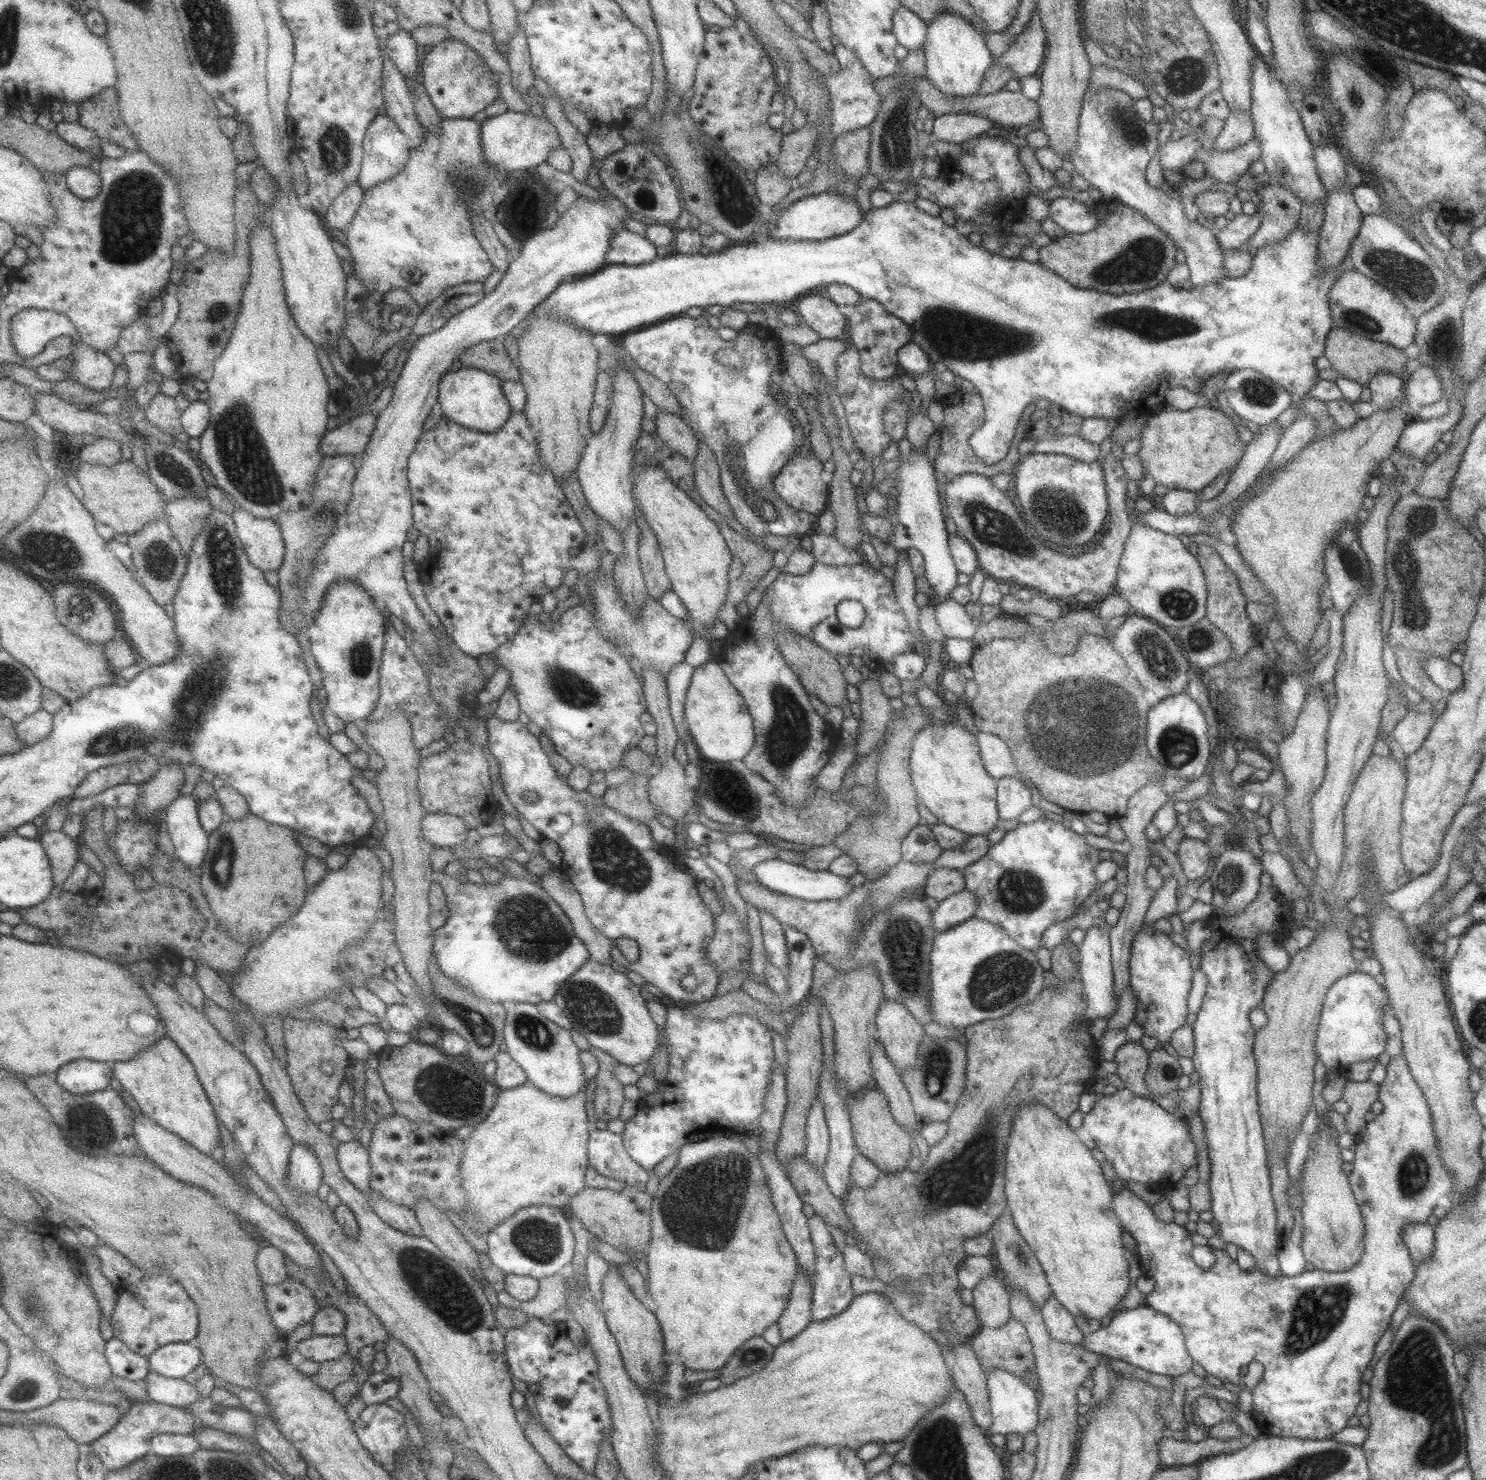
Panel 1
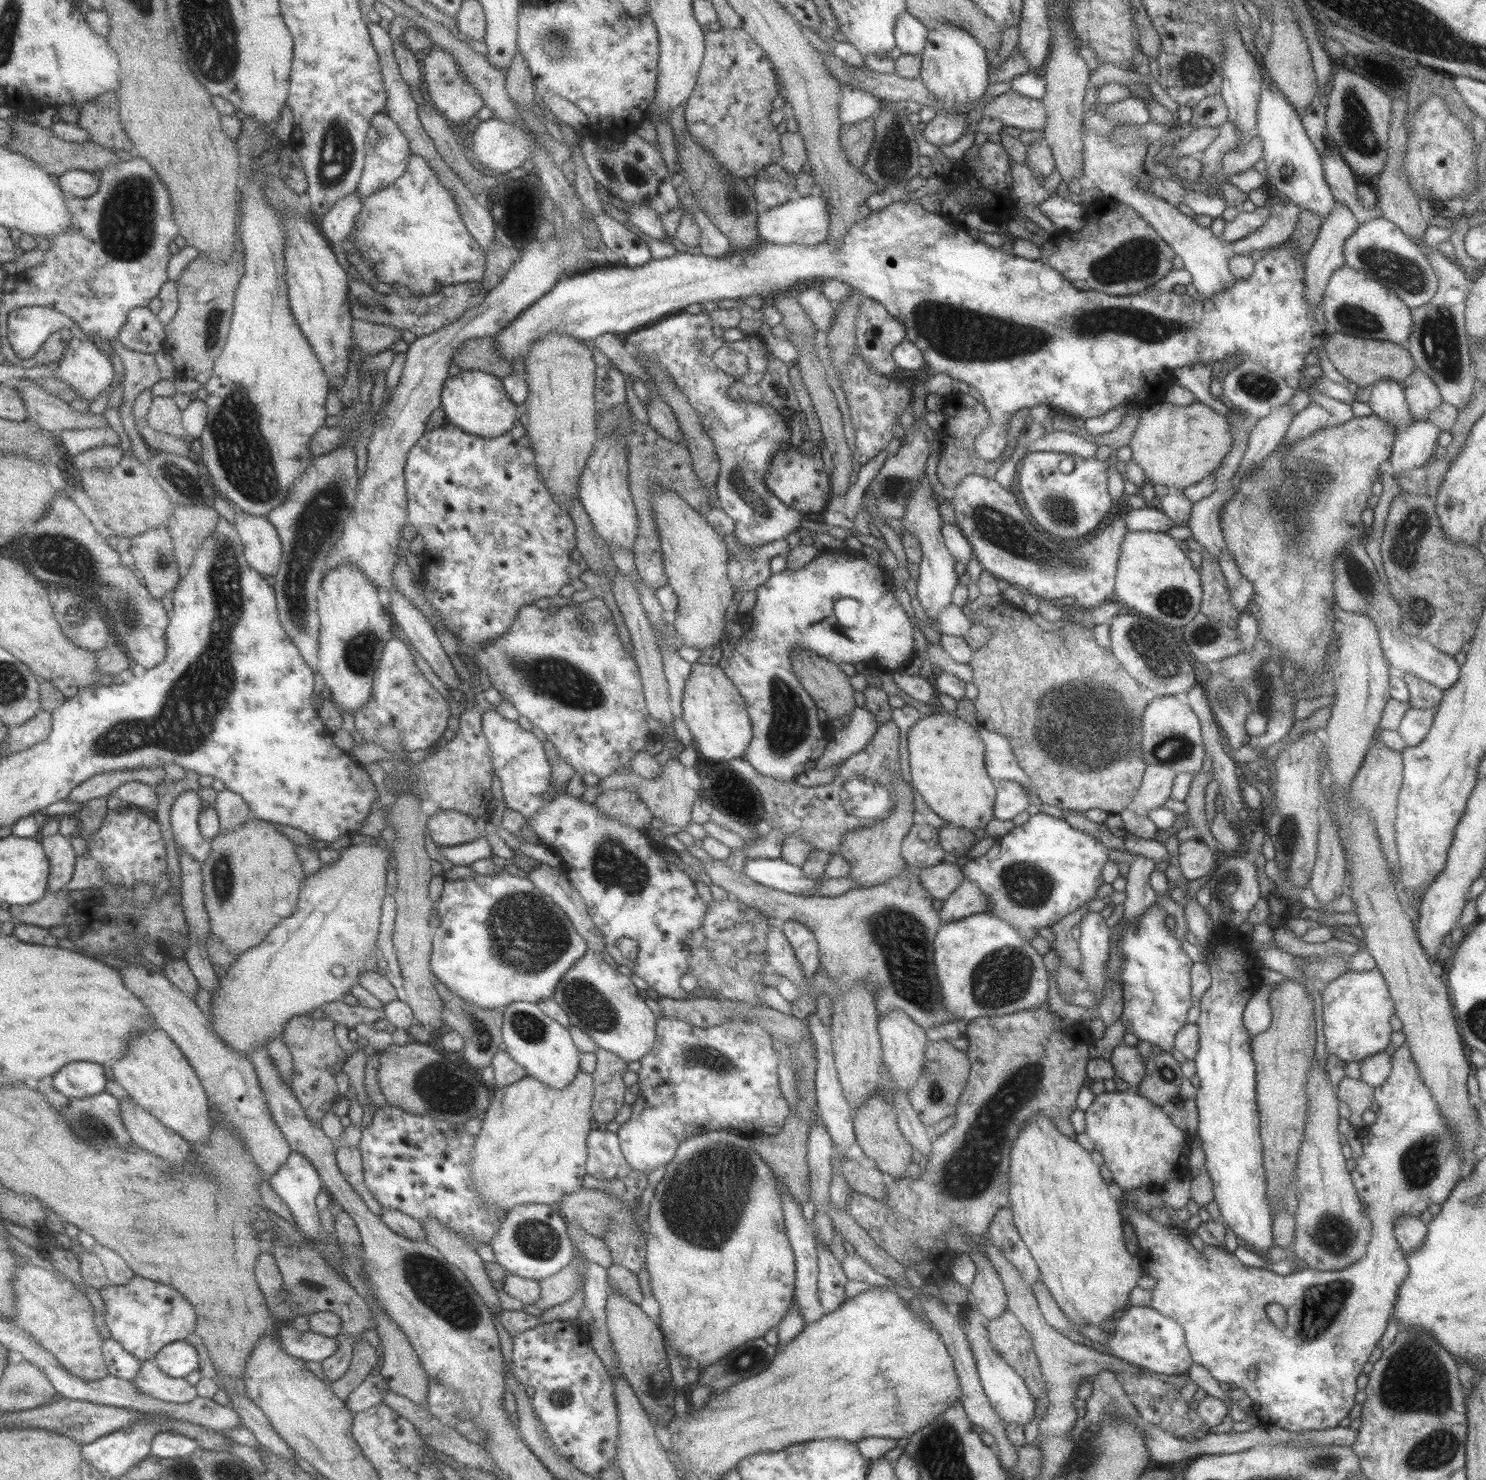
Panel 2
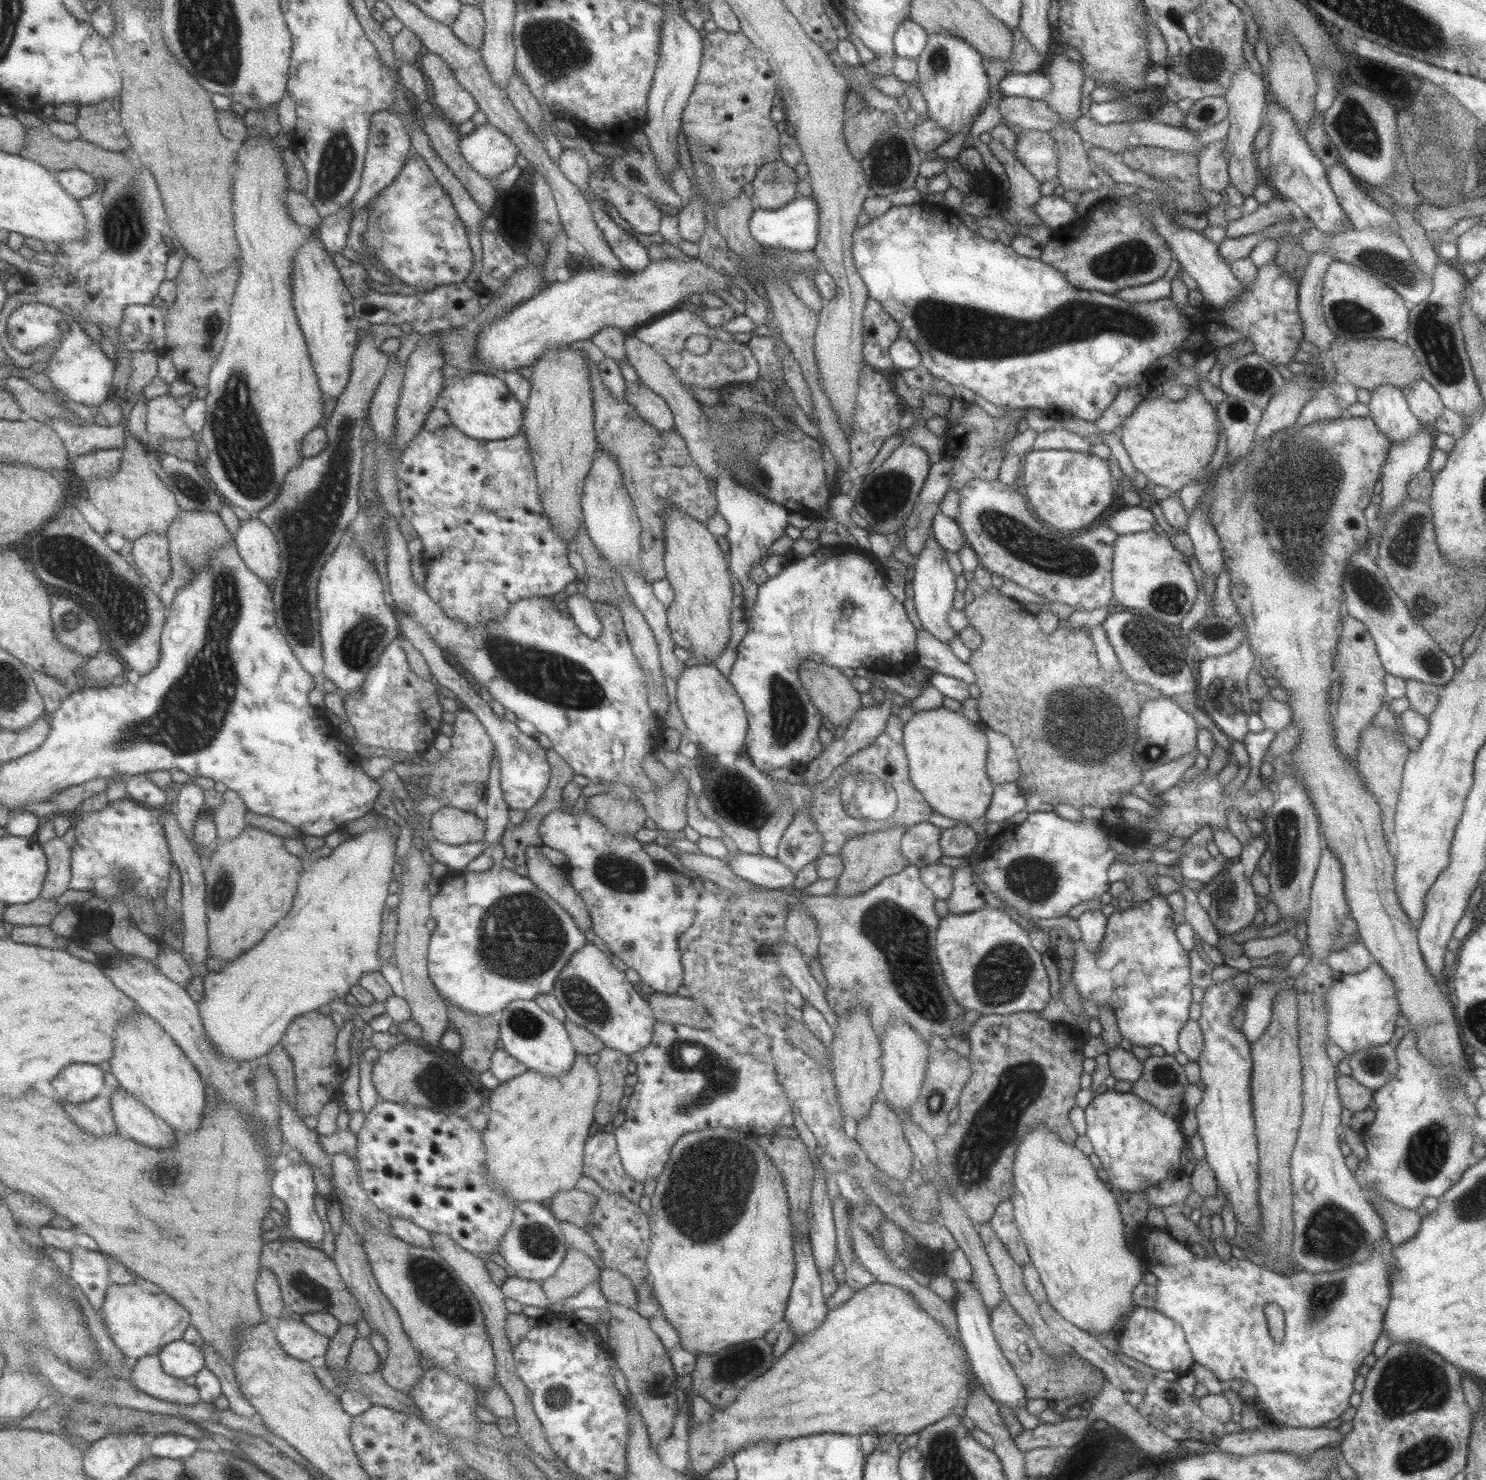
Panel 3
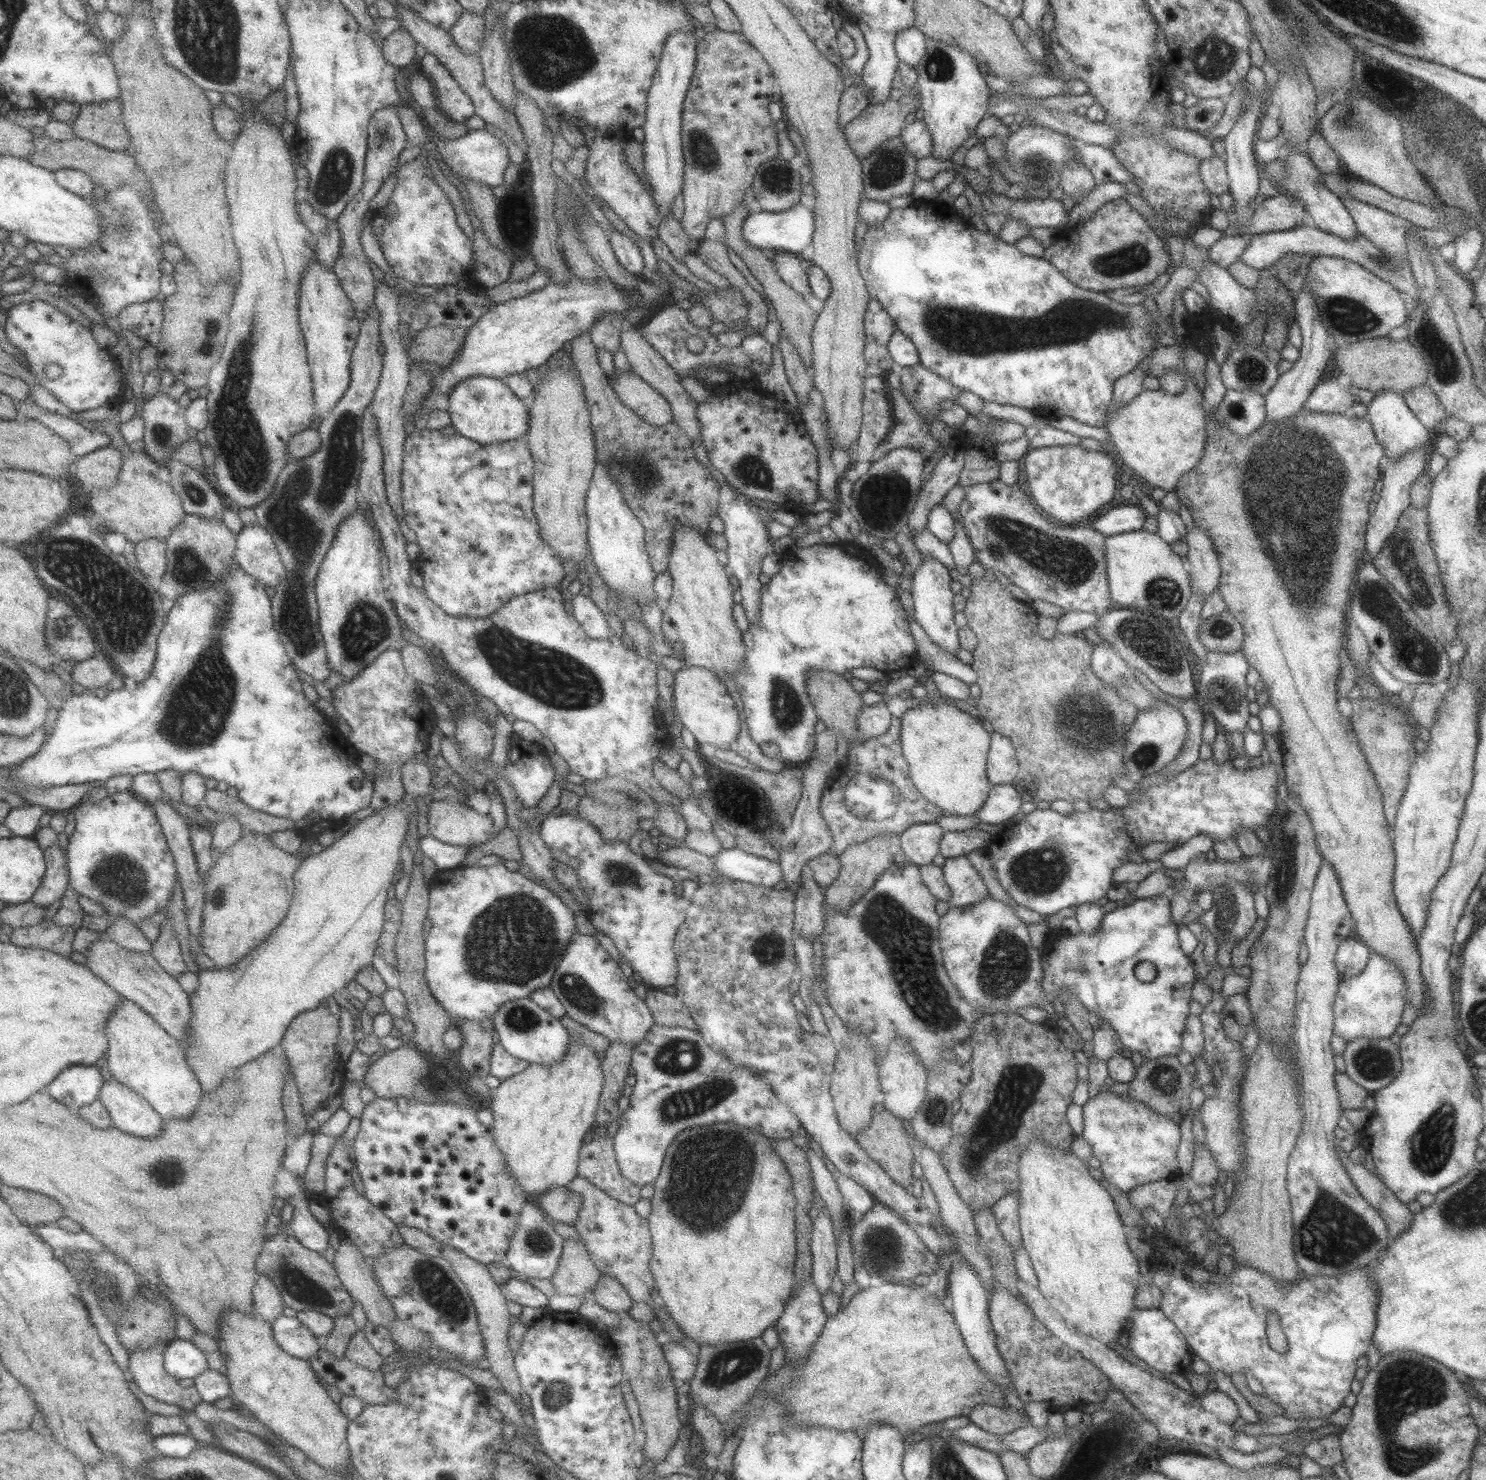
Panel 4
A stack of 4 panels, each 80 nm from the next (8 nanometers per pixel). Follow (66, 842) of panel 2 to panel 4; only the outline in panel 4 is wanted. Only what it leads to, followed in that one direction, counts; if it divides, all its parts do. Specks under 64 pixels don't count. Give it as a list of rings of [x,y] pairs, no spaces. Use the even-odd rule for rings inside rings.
[[[58,844],[44,850],[47,861],[47,872],[38,891],[31,897],[31,902],[39,906],[51,906],[53,902],[62,900],[70,885],[70,867],[67,868],[65,856]]]

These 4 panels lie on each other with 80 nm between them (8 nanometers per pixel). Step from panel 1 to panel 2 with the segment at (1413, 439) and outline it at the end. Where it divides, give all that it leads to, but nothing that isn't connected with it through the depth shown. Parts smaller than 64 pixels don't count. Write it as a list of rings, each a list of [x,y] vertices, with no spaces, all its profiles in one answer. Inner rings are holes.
[[[1427,419],[1413,420],[1409,427],[1399,430],[1388,458],[1397,482],[1402,472],[1426,466],[1433,459],[1440,432],[1436,422]]]

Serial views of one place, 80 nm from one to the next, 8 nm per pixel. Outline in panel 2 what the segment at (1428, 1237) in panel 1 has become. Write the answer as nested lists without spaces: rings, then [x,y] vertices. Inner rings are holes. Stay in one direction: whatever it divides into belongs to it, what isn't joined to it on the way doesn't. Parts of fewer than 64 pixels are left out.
[[[1401,1215],[1394,1220],[1392,1231],[1399,1250],[1411,1254],[1413,1250],[1417,1250],[1423,1244],[1427,1227],[1425,1221],[1419,1217]]]

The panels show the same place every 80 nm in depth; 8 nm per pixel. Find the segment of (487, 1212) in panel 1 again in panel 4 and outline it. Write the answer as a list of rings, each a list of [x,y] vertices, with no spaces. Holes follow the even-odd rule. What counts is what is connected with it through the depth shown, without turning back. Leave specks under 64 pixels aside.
[[[568,1037],[567,1052],[558,1063],[540,1065],[531,1063],[521,1072],[502,1080],[492,1089],[489,1110],[493,1123],[489,1128],[491,1140],[506,1160],[507,1172],[515,1178],[519,1188],[533,1201],[536,1195],[555,1186],[566,1187],[577,1177],[578,1157],[583,1146],[583,1136],[591,1126],[596,1125],[596,1109],[604,1083],[599,1058],[586,1044]]]

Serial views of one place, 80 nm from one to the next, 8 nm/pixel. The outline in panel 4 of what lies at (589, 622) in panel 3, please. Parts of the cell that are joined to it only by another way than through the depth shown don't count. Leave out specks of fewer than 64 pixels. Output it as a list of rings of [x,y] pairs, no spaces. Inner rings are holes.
[[[578,593],[575,596],[568,596],[568,599],[572,606],[571,614],[589,638],[605,640],[611,637],[607,616],[594,605],[590,597]]]

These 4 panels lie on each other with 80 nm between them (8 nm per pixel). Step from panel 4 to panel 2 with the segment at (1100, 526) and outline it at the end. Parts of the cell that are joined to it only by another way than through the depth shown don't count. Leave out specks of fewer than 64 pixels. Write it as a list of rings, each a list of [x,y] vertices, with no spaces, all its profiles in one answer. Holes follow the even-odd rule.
[[[1153,506],[1132,508],[1122,516],[1122,521],[1129,532],[1139,530],[1165,533],[1170,526],[1177,526],[1165,513]]]

